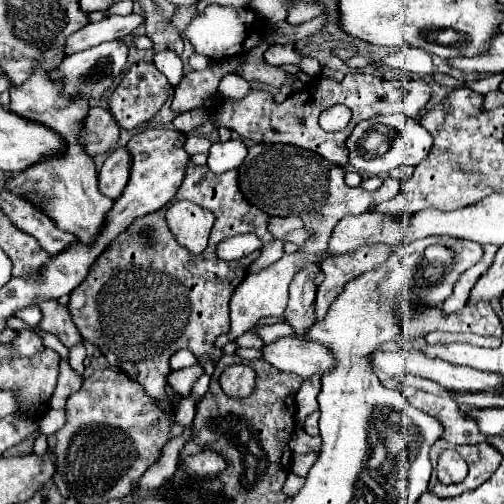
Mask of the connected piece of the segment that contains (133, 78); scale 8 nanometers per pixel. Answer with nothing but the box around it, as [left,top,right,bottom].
[110,62,170,130]

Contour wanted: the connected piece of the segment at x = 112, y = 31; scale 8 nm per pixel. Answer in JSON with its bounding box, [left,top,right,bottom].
[64,14,144,56]

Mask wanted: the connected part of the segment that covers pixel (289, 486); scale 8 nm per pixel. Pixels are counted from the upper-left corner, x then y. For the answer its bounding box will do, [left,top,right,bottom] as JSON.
[284,474,304,494]

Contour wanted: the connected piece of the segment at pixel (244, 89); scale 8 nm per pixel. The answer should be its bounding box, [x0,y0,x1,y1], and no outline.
[218,73,250,100]

